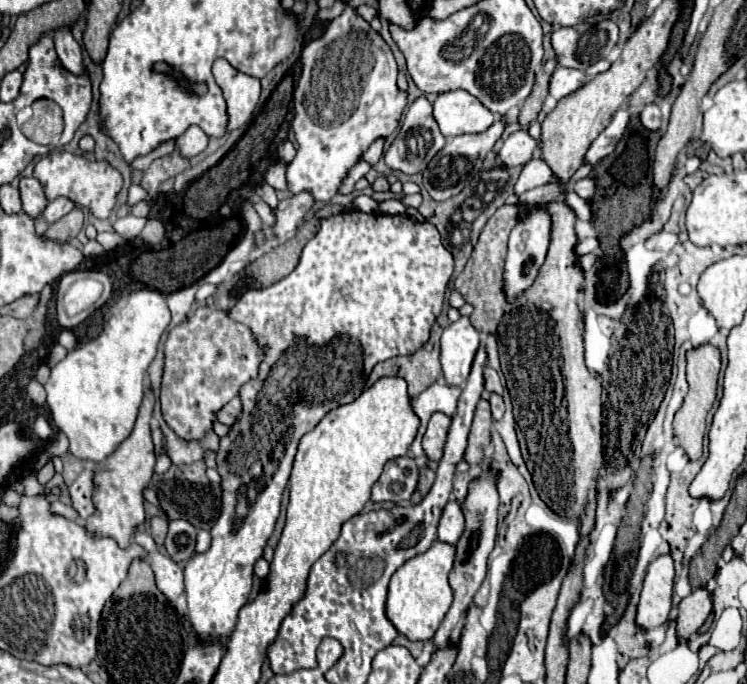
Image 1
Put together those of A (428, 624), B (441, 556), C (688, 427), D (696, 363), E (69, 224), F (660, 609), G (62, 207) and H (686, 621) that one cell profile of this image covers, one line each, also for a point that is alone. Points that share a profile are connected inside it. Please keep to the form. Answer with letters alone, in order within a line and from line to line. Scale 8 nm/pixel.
A B
C D
E
F
G
H

